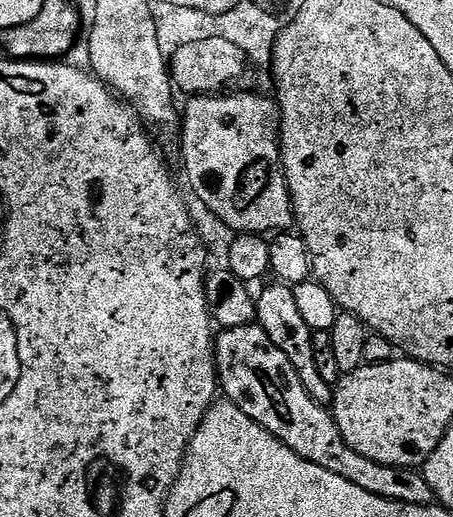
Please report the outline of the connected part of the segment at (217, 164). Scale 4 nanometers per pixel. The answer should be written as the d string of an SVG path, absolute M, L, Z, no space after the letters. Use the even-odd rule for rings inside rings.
M234 93L231 97L223 95L194 95L190 101L184 105L184 112L180 117L180 130L182 129L182 165L186 168L186 181L190 184L190 189L202 200L202 205L214 217L219 217L228 228L234 229L235 234L257 233L259 235L269 234L269 229L273 231L286 231L295 224L294 208L290 202L290 192L286 182L286 172L282 170L282 146L280 144L280 118L278 116L278 106L273 100L261 97L258 93Z

